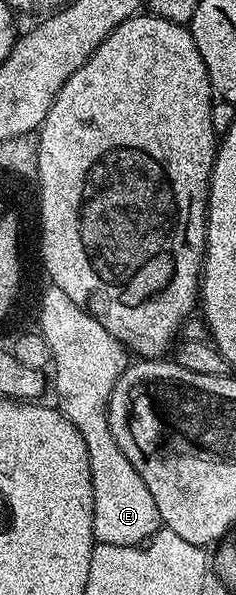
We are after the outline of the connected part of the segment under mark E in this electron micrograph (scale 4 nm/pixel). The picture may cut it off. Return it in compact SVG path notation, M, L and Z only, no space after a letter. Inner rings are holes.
M48 286L40 296L38 331L48 343L51 367L56 367L59 411L75 426L78 434L82 434L82 442L86 442L94 498L92 535L99 543L110 546L143 545L162 527L158 506L154 506L154 494L146 490L142 474L130 466L130 458L126 458L118 442L114 442L108 425L108 399L118 378L128 369L129 353L106 326L70 302L70 298L54 286Z

